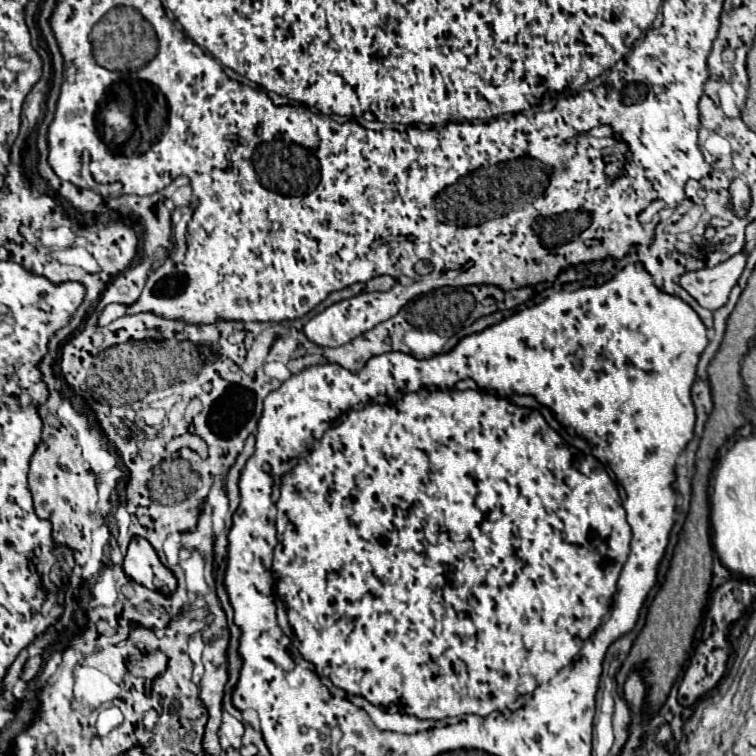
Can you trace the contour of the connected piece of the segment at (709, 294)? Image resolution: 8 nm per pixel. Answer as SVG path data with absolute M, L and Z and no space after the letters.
M746 253L732 257L716 267L706 267L700 271L690 271L680 277L680 285L706 309L716 311L726 305L728 295L736 281L740 279L746 265Z

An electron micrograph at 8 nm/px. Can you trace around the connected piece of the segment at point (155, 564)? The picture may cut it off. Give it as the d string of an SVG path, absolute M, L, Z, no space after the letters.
M134 537L130 541L122 569L126 577L148 589L156 589L162 593L170 593L176 589L176 577L160 563L154 547L142 537Z

